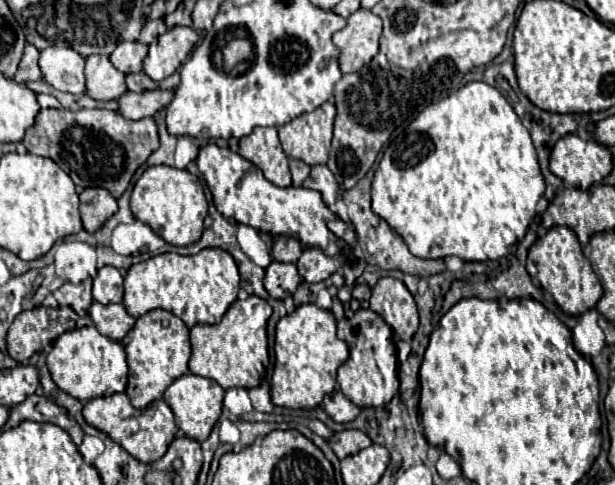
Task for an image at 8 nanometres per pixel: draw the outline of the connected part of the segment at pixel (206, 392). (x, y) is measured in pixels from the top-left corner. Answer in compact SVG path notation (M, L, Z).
M186 373L186 375L178 377L164 393L164 401L174 411L176 425L194 441L208 439L212 427L216 425L216 421L222 413L222 399L224 399L224 389L216 381L194 375L194 373Z

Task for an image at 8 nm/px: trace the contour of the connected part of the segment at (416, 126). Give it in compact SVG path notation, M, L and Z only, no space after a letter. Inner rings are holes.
M472 81L472 83L464 85L462 89L458 89L456 93L448 95L446 99L440 99L440 101L428 105L408 125L402 141L396 141L394 145L386 147L386 151L378 163L378 169L374 173L370 195L372 195L372 211L376 215L380 215L384 221L388 221L388 225L404 239L404 243L408 245L412 255L416 255L420 259L444 259L448 255L456 255L464 261L492 261L492 259L500 259L500 257L508 255L510 249L524 239L526 229L536 215L536 203L544 195L544 177L542 177L540 167L538 167L536 149L534 149L532 139L530 139L530 133L522 125L522 121L518 119L518 115L510 107L510 103L500 95L498 89L490 87L488 83Z

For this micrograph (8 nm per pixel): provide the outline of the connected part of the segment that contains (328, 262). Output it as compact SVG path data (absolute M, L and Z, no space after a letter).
M304 249L296 261L298 273L306 283L316 283L328 279L344 263L342 255L328 257L320 249Z

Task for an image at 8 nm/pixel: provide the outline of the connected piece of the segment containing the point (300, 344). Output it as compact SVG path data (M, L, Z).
M302 303L302 305L298 305L298 307L294 309L294 313L288 313L288 315L282 317L282 319L278 321L278 325L276 325L276 337L274 337L274 373L272 373L272 389L270 389L272 401L274 401L276 405L280 405L280 407L290 407L290 409L314 409L314 407L318 407L318 405L322 403L324 395L328 395L328 393L334 391L334 387L336 387L336 371L338 371L338 367L340 367L346 359L348 359L348 345L336 337L336 319L334 319L334 315L332 315L328 309L316 307L314 303Z

